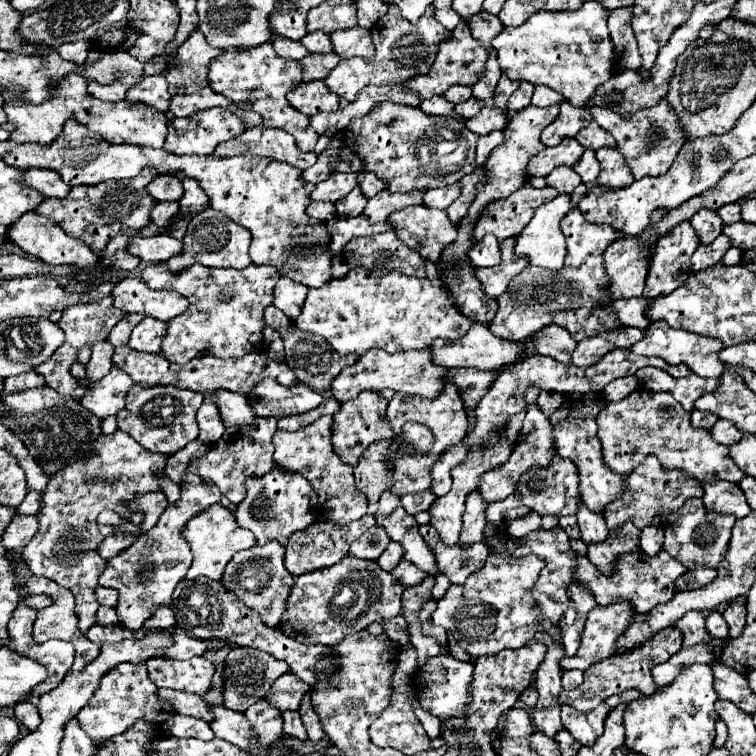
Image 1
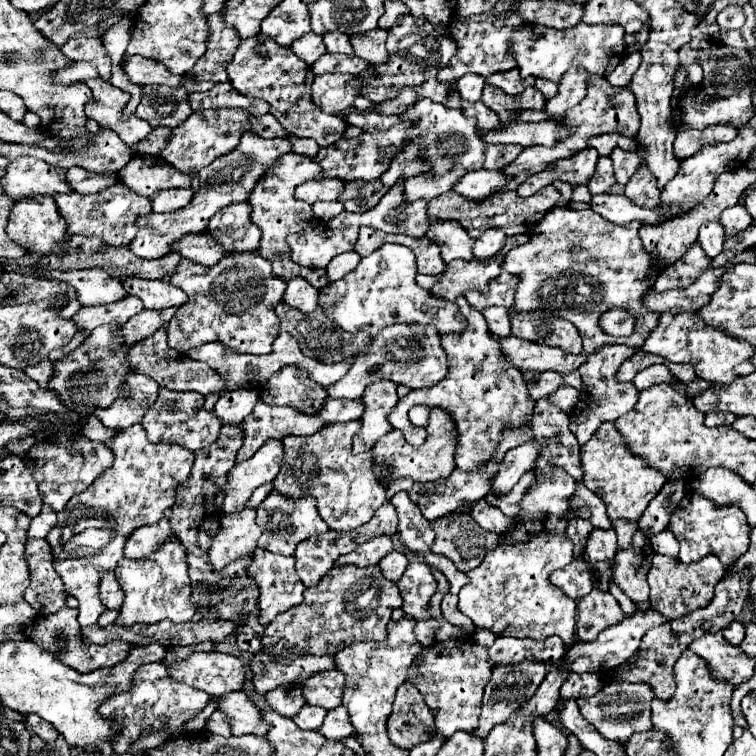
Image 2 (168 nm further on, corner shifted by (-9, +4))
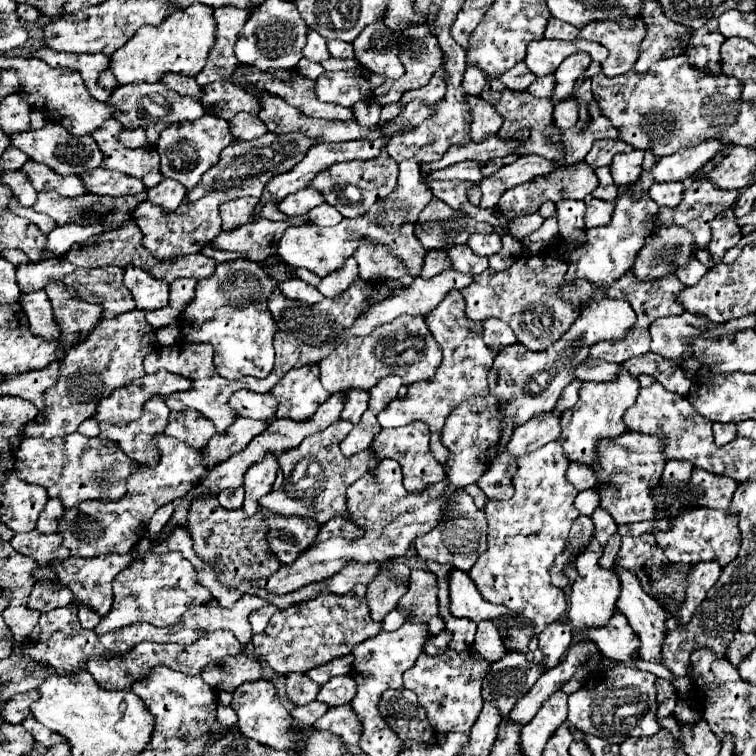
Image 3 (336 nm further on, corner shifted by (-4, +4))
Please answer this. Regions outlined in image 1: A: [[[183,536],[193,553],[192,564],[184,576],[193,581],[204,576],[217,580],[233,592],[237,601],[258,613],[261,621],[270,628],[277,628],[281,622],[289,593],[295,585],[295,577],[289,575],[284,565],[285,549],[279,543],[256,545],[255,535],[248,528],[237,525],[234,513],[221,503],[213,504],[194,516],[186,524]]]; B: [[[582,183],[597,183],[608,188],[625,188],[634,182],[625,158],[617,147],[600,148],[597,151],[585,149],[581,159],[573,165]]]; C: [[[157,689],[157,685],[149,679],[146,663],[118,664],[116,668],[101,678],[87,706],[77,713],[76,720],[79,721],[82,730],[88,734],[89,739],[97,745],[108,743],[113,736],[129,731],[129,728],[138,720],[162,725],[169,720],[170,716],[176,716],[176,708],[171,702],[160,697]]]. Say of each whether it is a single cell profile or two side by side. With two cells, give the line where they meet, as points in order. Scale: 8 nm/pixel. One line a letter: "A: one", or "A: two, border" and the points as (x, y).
A: two, border (256, 545), (239, 551), (224, 566), (220, 581)
B: two, border (596, 151), (595, 154), (599, 163), (599, 173), (596, 182)
C: one

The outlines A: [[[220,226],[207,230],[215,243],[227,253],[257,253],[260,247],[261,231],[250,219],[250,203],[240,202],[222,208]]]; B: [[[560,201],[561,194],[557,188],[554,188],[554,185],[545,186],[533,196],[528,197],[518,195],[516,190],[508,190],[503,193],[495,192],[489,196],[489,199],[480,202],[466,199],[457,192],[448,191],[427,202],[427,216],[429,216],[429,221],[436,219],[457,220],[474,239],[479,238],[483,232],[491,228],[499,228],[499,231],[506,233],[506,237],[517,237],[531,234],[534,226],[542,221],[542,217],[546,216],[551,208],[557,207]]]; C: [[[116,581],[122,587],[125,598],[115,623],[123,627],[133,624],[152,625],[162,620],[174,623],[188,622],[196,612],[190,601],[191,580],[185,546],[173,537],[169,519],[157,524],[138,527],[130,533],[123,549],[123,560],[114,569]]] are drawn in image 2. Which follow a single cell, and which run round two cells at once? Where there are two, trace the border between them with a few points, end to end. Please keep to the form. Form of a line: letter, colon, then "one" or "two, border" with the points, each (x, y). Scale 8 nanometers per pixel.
A: one
B: one
C: two, border (172, 537), (168, 537), (153, 552), (144, 557), (123, 559)

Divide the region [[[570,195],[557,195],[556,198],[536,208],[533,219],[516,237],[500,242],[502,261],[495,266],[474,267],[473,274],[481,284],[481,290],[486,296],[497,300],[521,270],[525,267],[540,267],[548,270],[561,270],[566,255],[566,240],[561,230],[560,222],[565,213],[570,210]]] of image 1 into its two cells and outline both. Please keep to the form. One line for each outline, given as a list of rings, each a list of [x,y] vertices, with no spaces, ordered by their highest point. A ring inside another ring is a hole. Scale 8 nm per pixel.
[[[557,195],[556,198],[536,208],[533,219],[516,236],[515,255],[521,259],[527,259],[532,267],[540,267],[548,270],[561,270],[566,255],[566,240],[561,230],[560,222],[565,213],[570,210],[570,195]]]
[[[516,237],[500,242],[502,261],[495,266],[474,267],[473,274],[481,284],[481,290],[486,296],[497,300],[521,270],[530,267],[527,259],[517,257],[514,252]]]

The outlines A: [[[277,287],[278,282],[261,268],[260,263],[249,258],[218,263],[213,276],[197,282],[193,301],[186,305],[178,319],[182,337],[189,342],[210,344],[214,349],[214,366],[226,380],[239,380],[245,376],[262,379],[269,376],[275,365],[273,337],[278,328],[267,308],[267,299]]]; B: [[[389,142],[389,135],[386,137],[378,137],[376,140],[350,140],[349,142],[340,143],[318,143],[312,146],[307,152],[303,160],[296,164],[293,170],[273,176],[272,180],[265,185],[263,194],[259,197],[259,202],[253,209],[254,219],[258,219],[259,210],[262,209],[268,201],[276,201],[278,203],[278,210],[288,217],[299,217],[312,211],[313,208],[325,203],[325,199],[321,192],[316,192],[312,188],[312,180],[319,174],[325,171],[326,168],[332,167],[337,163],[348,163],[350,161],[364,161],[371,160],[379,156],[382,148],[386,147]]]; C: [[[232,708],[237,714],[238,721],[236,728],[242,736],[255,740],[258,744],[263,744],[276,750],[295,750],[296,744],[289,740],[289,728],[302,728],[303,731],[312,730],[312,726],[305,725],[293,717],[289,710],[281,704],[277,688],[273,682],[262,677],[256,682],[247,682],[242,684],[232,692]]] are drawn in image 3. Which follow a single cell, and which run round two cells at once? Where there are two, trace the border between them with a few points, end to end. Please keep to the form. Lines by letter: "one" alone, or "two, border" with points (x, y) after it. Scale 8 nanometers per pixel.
A: one
B: two, border (311, 185), (308, 184), (305, 187), (301, 187), (277, 202)
C: one

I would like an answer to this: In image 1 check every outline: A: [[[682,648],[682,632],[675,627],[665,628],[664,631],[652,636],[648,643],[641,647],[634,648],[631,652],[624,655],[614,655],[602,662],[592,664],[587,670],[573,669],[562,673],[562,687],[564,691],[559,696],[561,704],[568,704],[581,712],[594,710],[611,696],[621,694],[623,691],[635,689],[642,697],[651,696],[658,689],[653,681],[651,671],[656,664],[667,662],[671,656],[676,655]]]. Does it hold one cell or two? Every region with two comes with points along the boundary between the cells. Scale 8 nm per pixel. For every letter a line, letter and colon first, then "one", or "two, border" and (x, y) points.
A: two, border (584, 671), (583, 680), (579, 685), (571, 690), (564, 691)

